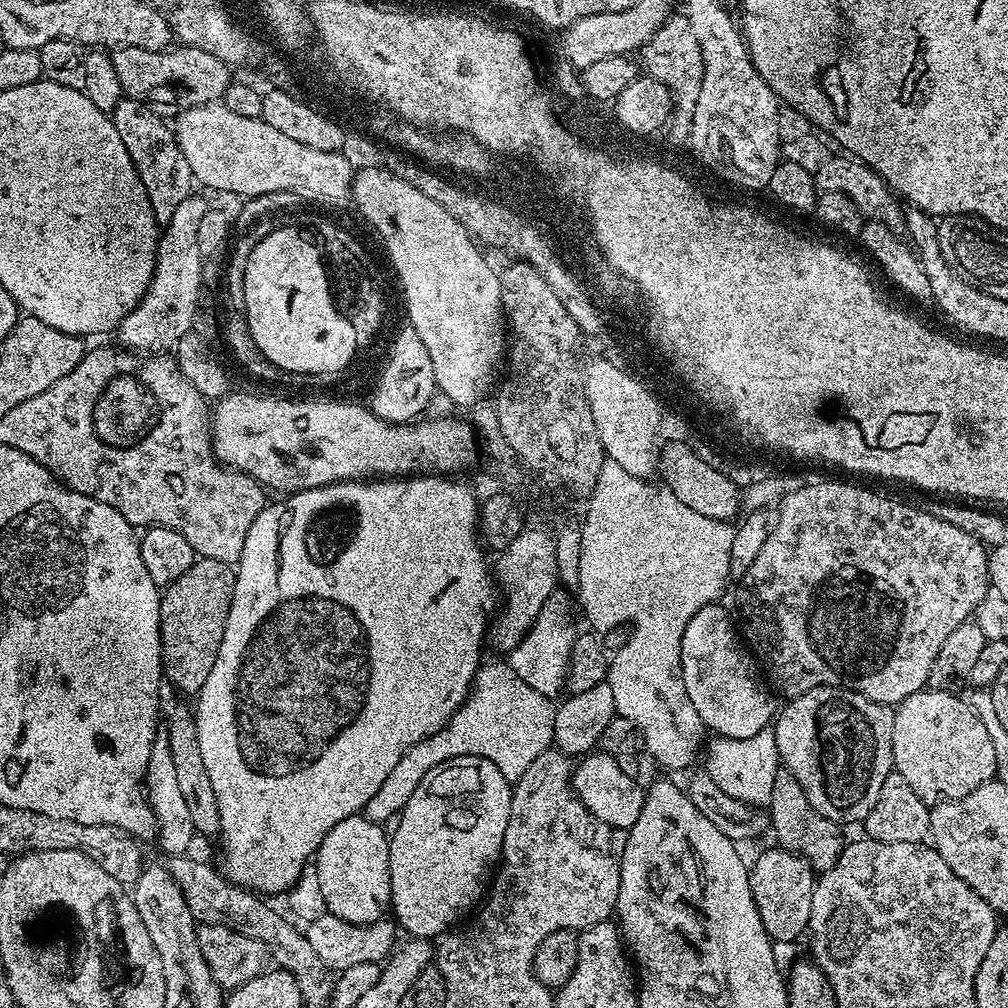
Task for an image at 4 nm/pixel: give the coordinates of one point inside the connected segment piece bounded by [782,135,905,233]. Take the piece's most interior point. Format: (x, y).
(836, 171)

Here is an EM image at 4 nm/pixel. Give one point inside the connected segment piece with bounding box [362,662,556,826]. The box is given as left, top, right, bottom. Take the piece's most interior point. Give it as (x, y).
(503, 720)

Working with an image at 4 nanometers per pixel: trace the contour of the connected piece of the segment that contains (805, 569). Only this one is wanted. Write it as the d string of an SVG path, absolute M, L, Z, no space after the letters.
M820 480L817 484L806 482L798 490L786 494L778 501L774 519L768 529L766 543L758 558L750 565L750 570L739 577L740 593L736 600L740 603L738 632L749 652L752 653L767 683L784 698L801 696L815 688L848 688L851 692L870 698L875 704L895 706L902 703L910 694L925 691L930 670L934 670L934 658L946 643L946 638L958 630L958 626L969 623L974 613L990 595L988 582L989 549L976 537L952 526L950 522L936 517L931 510L915 508L900 500L891 500L880 492L871 492L860 484L847 484L844 480Z

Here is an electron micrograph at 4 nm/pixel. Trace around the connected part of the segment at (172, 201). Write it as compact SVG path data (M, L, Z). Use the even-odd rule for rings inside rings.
M122 99L110 115L118 130L118 138L122 138L122 146L126 146L126 154L130 154L130 162L134 162L138 176L142 178L142 186L146 186L146 194L157 221L167 222L174 218L174 210L178 210L178 205L193 195L194 177L190 162L186 162L186 154L176 140L173 125L140 100Z

